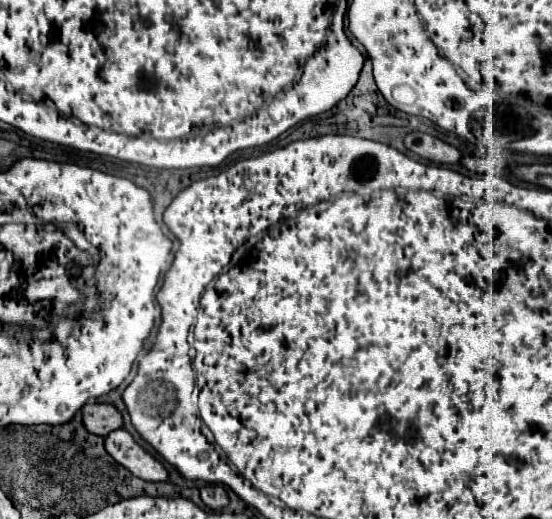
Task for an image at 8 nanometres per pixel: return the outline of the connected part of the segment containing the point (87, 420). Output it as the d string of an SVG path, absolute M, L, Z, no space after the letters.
M84 404L82 410L82 422L84 422L84 428L92 434L108 434L110 430L118 430L122 428L122 416L120 412L110 406L110 404Z

